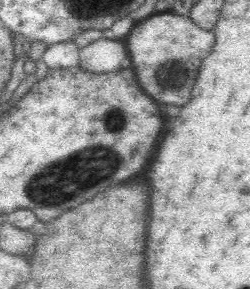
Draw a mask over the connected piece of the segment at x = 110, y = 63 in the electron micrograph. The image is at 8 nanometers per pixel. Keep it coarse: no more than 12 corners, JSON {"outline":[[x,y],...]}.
{"outline":[[100,38],[80,50],[80,68],[114,72],[128,58],[124,40]]}

